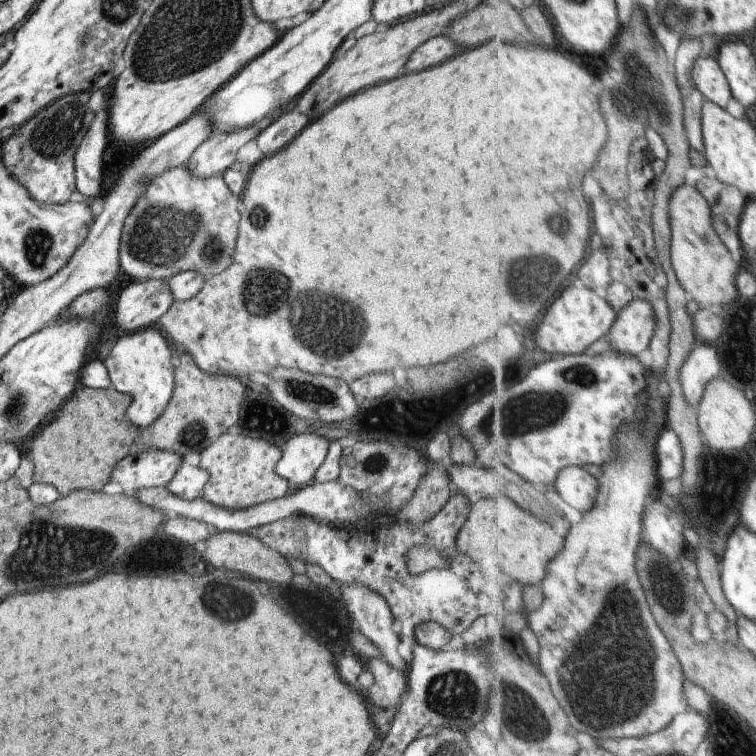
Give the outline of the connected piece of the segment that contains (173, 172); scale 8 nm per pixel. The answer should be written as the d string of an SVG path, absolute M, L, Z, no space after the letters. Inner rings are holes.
M185 164L161 172L145 184L141 196L123 218L118 263L131 281L166 278L193 270L206 279L231 264L237 240L239 197L233 195L222 175L199 178Z

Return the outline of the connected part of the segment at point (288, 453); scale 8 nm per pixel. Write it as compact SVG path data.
M314 431L288 438L281 448L275 474L287 480L289 494L313 482L315 471L327 454L329 443L327 438L317 436Z

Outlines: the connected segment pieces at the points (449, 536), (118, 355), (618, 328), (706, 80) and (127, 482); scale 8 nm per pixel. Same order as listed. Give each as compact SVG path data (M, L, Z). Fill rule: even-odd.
M456 493L447 499L445 506L435 516L421 522L417 528L395 518L395 522L391 526L385 526L384 530L371 525L367 531L354 535L352 531L334 529L329 523L327 525L309 516L289 515L289 518L253 527L248 534L285 558L297 558L306 564L317 564L333 580L367 586L385 600L392 618L401 624L400 636L413 638L414 625L421 624L423 620L441 620L441 614L457 614L457 610L473 608L473 602L477 602L473 590L467 588L469 568L465 564L455 564L457 556L449 560L447 568L431 569L431 572L425 571L417 575L409 573L405 561L408 550L414 546L421 550L429 547L443 551L453 550L453 538L463 526L468 512L468 498Z
M148 325L135 332L120 332L103 360L110 380L109 387L130 396L125 419L134 432L143 430L155 421L170 399L174 385L174 366L170 358L171 350L165 338L155 325Z
M636 299L618 314L609 334L612 350L624 354L641 354L653 342L655 314L649 300Z
M711 56L699 57L694 64L693 80L704 98L728 110L735 118L746 118L745 106L733 96L728 75L721 68L720 61Z
M145 450L125 455L111 470L111 480L117 482L127 497L141 488L166 487L173 478L182 456L171 450Z

